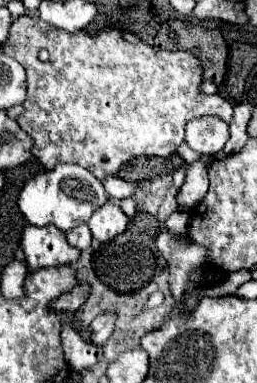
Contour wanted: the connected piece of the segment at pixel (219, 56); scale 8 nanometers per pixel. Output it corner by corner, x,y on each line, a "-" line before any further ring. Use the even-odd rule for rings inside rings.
169,17
161,21
161,27
155,35
155,49
191,51
201,59
205,79
211,79
215,85
221,85
225,79
229,49
217,29
205,29
199,23

